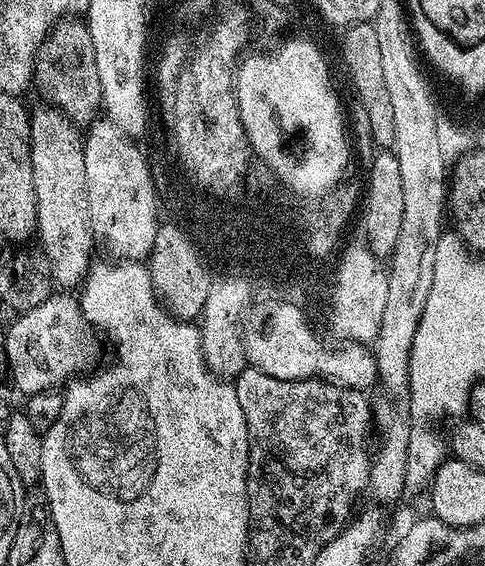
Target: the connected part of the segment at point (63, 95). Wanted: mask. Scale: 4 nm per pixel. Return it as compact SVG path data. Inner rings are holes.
M76 17L62 19L52 27L39 47L36 62L33 64L34 87L44 94L43 98L77 125L88 125L101 114L104 98L102 97L102 81L98 81L98 65L94 52L93 38L87 24Z

